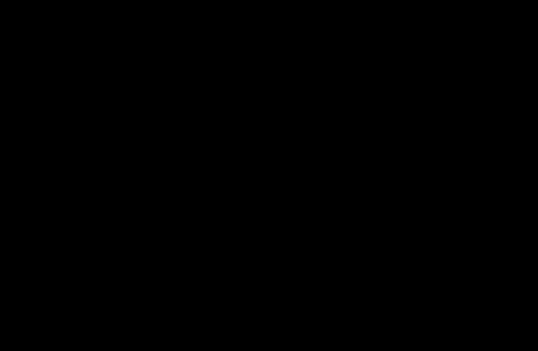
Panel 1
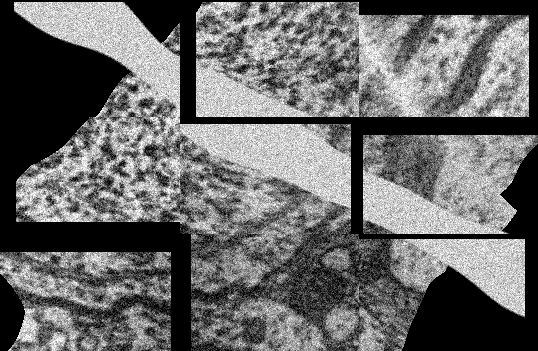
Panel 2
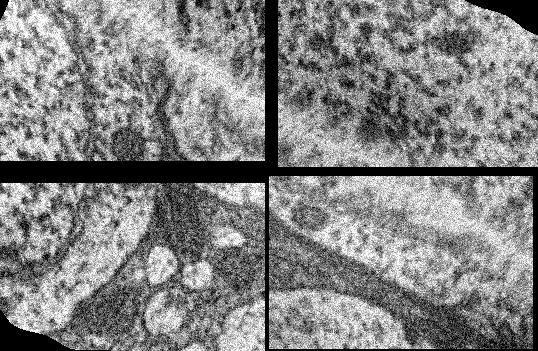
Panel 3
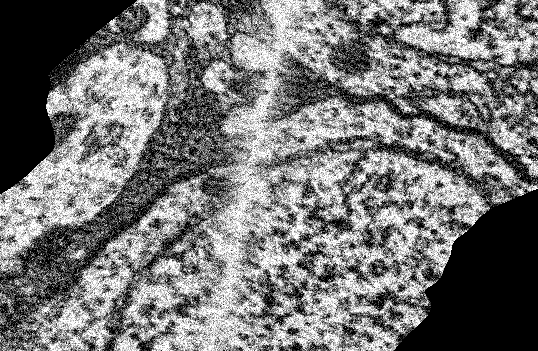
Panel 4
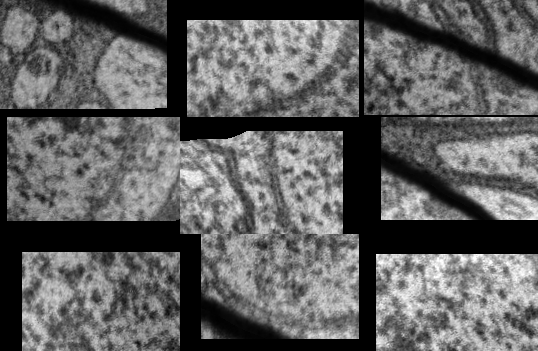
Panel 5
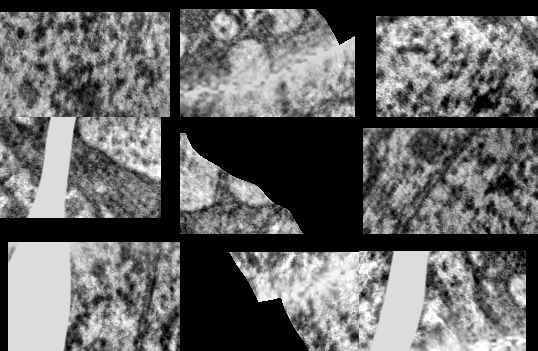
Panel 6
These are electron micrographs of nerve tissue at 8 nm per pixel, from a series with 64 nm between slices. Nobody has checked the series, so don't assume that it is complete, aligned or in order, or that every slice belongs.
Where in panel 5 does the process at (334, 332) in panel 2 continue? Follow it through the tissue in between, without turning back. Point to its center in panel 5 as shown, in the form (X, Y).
(19, 29)

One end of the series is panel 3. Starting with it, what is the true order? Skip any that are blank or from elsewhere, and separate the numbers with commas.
3, 4, 5, 6, 2

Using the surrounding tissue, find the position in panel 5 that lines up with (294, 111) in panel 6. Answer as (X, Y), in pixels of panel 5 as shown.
(144, 128)

